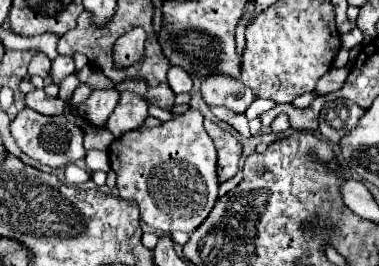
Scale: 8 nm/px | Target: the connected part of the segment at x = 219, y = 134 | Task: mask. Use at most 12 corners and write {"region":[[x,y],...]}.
{"region":[[210,119],[208,135],[218,145],[218,175],[228,181],[238,171],[240,141]]}

